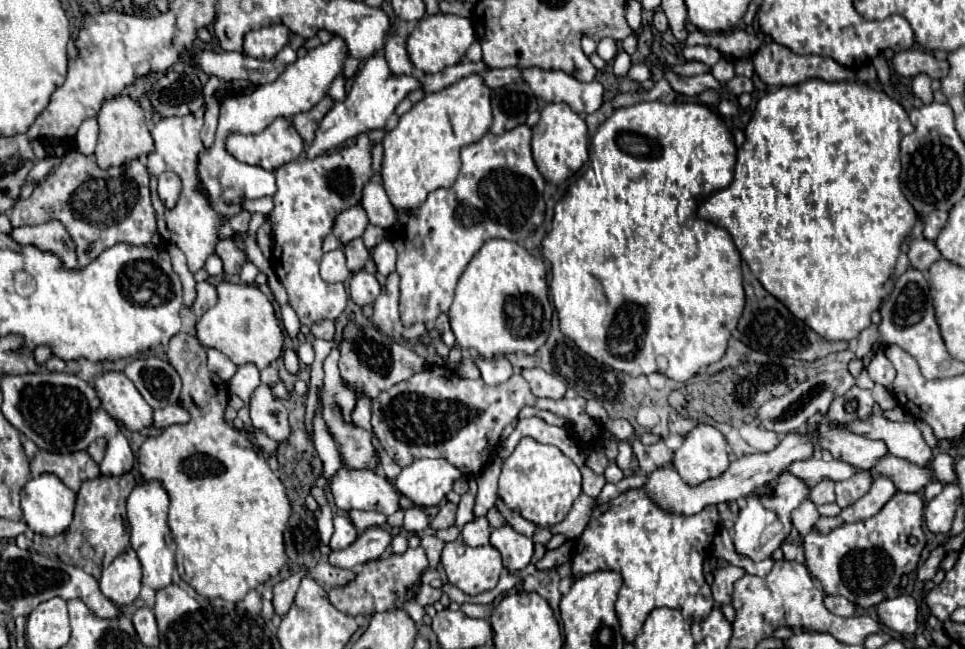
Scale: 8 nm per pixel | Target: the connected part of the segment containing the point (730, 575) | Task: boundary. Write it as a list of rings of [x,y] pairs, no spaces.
[[[725,566],[725,568],[721,568],[721,570],[715,572],[715,582],[713,582],[713,586],[711,586],[715,604],[719,604],[719,606],[731,604],[733,582],[739,580],[743,574],[745,574],[743,568],[737,568],[737,566]]]

